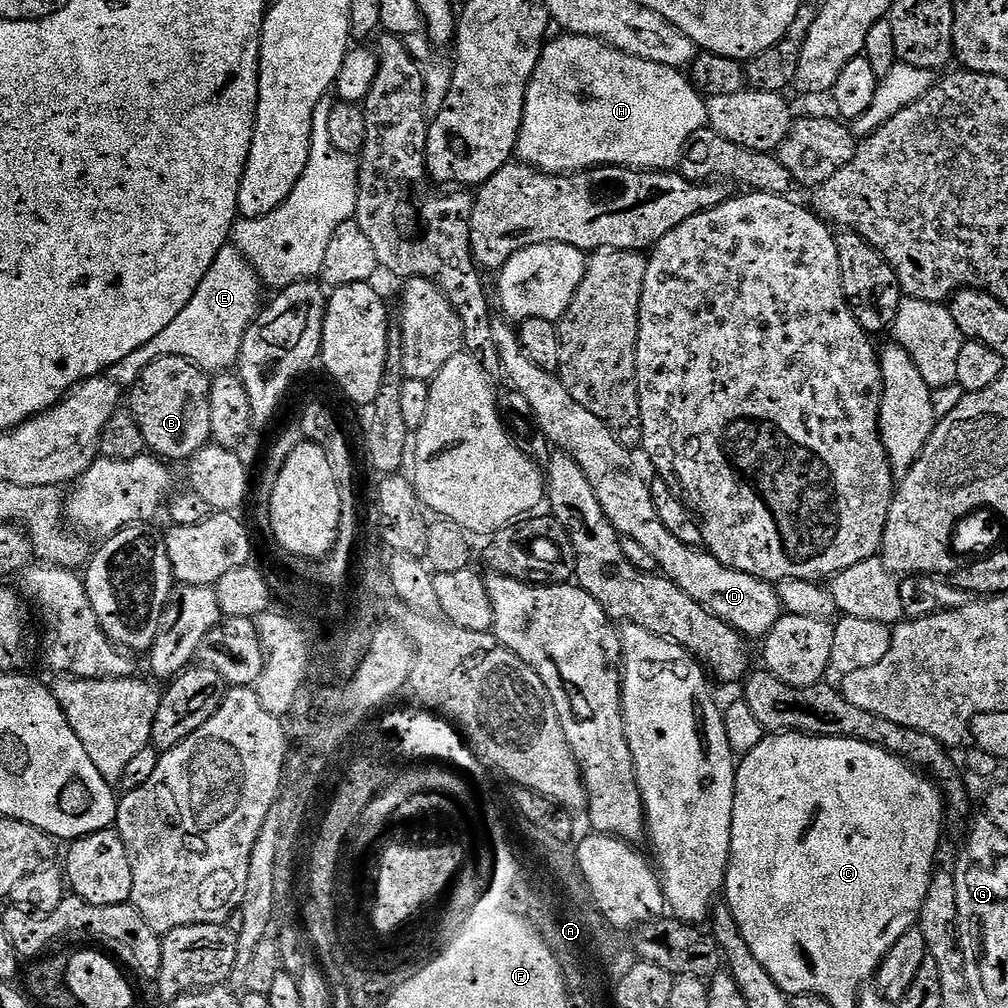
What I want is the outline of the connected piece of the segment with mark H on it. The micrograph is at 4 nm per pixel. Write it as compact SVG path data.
M569 32L562 35L564 36L554 41L551 39L545 43L544 49L540 54L538 66L535 67L535 72L528 83L522 126L519 128L519 138L517 140L517 157L525 164L553 174L567 174L583 171L585 168L607 167L608 165L639 168L647 171L671 171L675 169L680 160L683 159L683 151L690 134L694 134L709 125L707 101L693 87L689 77L679 69L663 66L662 63L650 62L648 59L640 59L637 56L618 51L595 36L578 35Z

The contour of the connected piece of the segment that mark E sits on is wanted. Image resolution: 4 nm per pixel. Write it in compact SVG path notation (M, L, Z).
M225 246L218 258L214 258L210 270L206 270L206 278L202 278L194 298L190 298L182 314L178 314L178 318L174 318L174 322L170 322L162 334L150 338L146 346L134 350L134 354L108 369L108 379L121 386L131 386L140 377L140 372L146 370L146 366L163 362L167 356L181 356L205 370L228 368L231 364L233 367L240 359L246 330L262 311L260 288L262 281L252 263L239 248Z

